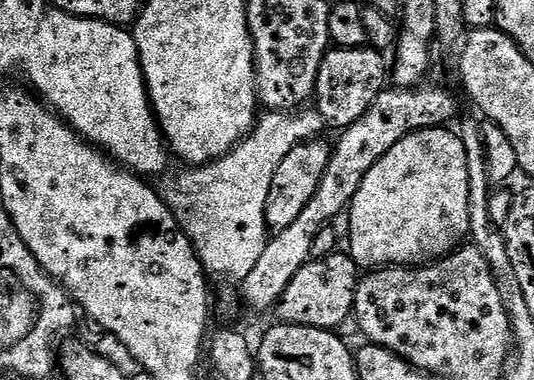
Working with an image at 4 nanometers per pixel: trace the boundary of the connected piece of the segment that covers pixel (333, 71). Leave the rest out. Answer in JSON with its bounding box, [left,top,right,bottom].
[315,47,387,131]

